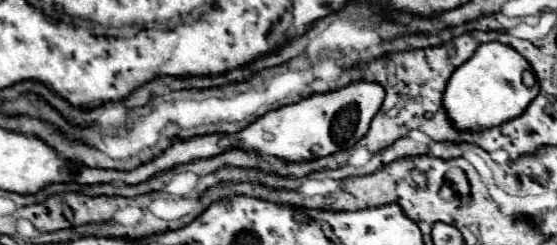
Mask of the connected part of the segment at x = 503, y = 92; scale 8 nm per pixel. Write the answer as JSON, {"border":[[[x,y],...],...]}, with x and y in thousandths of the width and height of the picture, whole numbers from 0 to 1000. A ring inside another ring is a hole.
{"border":[[[878,167],[860,184],[860,200],[817,282],[795,388],[795,429],[820,527],[860,535],[860,518],[889,518],[910,486],[925,486],[925,469],[935,469],[946,445],[964,380],[968,339],[950,249],[917,184]],[[943,322],[957,339],[946,347]]]}

